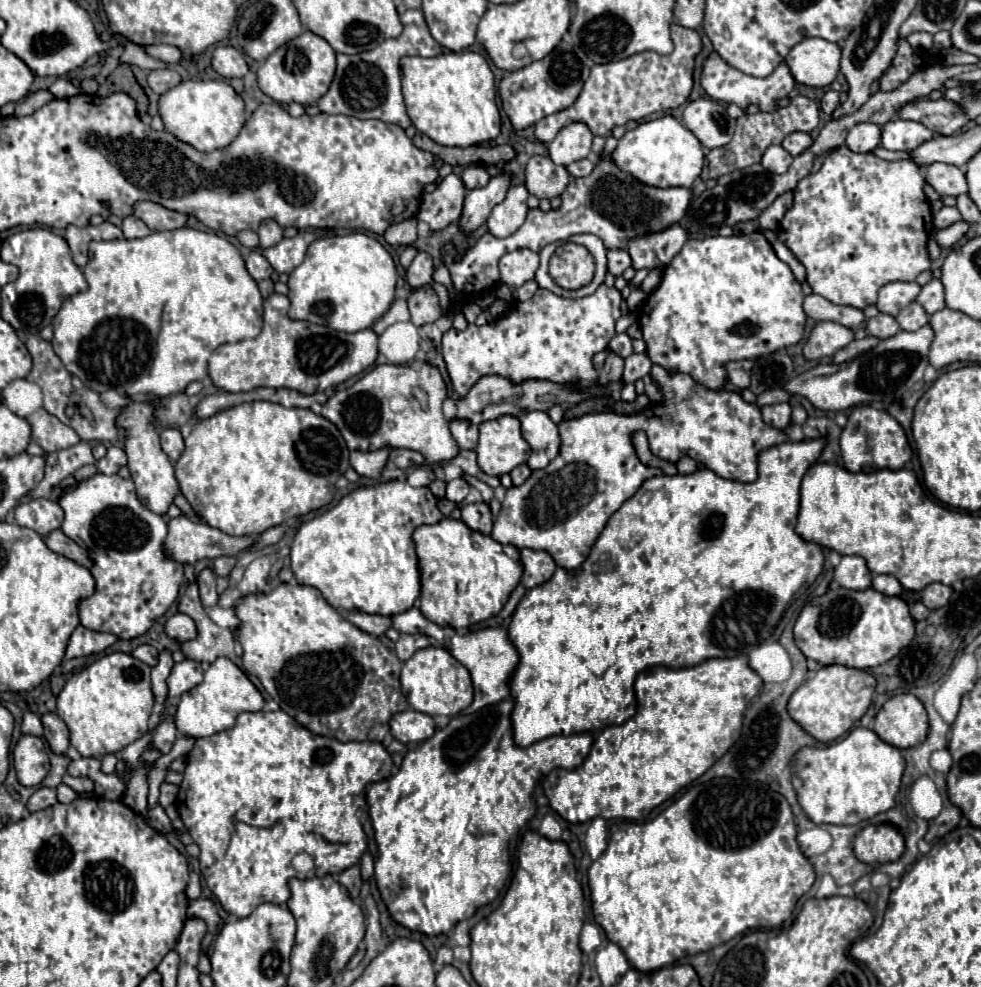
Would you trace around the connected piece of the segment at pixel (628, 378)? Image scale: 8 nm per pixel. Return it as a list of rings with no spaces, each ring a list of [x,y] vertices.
[[[633,353],[625,359],[625,371],[623,371],[623,383],[635,383],[637,379],[647,377],[651,371],[651,359],[645,353]]]

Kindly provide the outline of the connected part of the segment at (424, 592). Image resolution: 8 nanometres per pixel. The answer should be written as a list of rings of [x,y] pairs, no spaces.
[[[441,519],[437,525],[421,525],[413,541],[421,567],[421,613],[441,627],[463,631],[495,617],[521,583],[519,549],[471,531],[463,521]]]

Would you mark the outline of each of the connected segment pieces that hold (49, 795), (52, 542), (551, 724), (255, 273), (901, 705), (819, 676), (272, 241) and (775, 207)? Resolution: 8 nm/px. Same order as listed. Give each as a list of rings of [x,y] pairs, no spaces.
[[[41,787],[41,789],[37,789],[37,791],[29,797],[29,801],[27,801],[27,809],[29,809],[31,813],[35,813],[35,811],[47,809],[47,807],[51,807],[51,805],[55,805],[55,803],[57,803],[55,789]]]
[[[61,529],[51,531],[47,537],[43,537],[43,541],[45,541],[45,545],[47,545],[51,551],[55,551],[55,553],[59,553],[59,555],[65,555],[67,559],[73,559],[73,561],[77,561],[79,565],[91,567],[91,561],[89,561],[89,557],[87,557],[87,553],[85,553],[75,541],[71,541],[69,537],[65,537]]]
[[[815,439],[815,441],[801,441],[801,443],[795,443],[795,441],[789,441],[789,443],[781,443],[781,445],[775,445],[775,447],[771,447],[771,449],[765,449],[765,451],[763,451],[763,453],[761,453],[761,455],[759,455],[759,477],[757,477],[757,481],[753,481],[753,483],[737,483],[737,481],[729,481],[729,479],[723,479],[723,477],[719,477],[719,475],[715,475],[715,473],[713,473],[713,471],[711,471],[711,469],[697,469],[697,471],[695,471],[695,473],[691,473],[691,475],[673,475],[673,477],[669,477],[669,475],[661,475],[661,477],[651,477],[651,479],[647,479],[647,481],[645,481],[645,483],[643,483],[643,485],[641,485],[641,487],[639,487],[639,491],[637,491],[637,493],[635,493],[635,495],[633,495],[633,497],[631,497],[631,499],[629,499],[629,501],[627,501],[627,503],[623,503],[623,507],[621,507],[621,509],[619,509],[619,511],[617,511],[617,513],[613,513],[613,515],[611,515],[611,519],[609,519],[609,521],[607,521],[607,525],[605,525],[605,529],[603,529],[603,533],[601,533],[601,535],[599,535],[599,539],[597,539],[597,541],[595,541],[595,545],[593,545],[593,549],[591,549],[591,553],[589,553],[589,557],[587,557],[587,559],[585,559],[585,563],[583,563],[583,565],[581,565],[581,567],[579,567],[579,569],[573,569],[573,571],[569,571],[569,569],[563,569],[563,567],[559,567],[559,569],[557,569],[557,571],[555,571],[555,573],[553,573],[553,577],[551,577],[551,579],[549,579],[549,581],[547,581],[547,583],[543,583],[543,585],[539,585],[539,587],[535,587],[535,589],[531,589],[531,591],[527,591],[527,593],[525,593],[525,597],[523,597],[523,599],[521,599],[521,601],[519,601],[519,605],[517,605],[517,609],[515,609],[515,613],[513,613],[513,623],[509,623],[509,629],[507,629],[507,635],[509,635],[509,639],[511,639],[511,643],[513,643],[513,645],[515,645],[515,649],[517,649],[517,653],[519,653],[519,663],[517,663],[517,667],[515,667],[515,671],[513,671],[513,675],[511,675],[511,679],[509,679],[509,689],[511,689],[511,697],[513,697],[513,701],[515,701],[515,703],[513,703],[513,705],[515,705],[515,707],[513,707],[513,711],[511,711],[511,723],[513,723],[513,741],[515,741],[515,745],[517,745],[517,747],[529,747],[529,745],[533,745],[533,743],[535,743],[535,741],[541,741],[541,739],[545,739],[545,737],[551,737],[551,735],[575,735],[575,733],[599,733],[599,731],[601,731],[601,729],[605,729],[605,727],[609,727],[609,725],[621,725],[621,723],[625,723],[625,721],[629,721],[629,717],[633,717],[633,707],[634,707],[634,705],[636,705],[636,709],[637,709],[637,702],[636,702],[636,697],[635,697],[635,692],[634,692],[634,683],[635,683],[635,680],[636,680],[636,677],[637,677],[637,673],[641,673],[641,671],[643,671],[643,669],[647,669],[647,667],[653,667],[653,665],[665,665],[665,667],[669,667],[669,669],[683,669],[683,667],[685,667],[685,665],[697,665],[697,661],[707,661],[707,659],[709,659],[709,657],[737,657],[737,655],[747,655],[747,653],[751,653],[751,651],[753,651],[753,649],[755,649],[755,647],[757,647],[757,645],[761,645],[761,643],[763,643],[763,641],[765,641],[765,639],[769,639],[769,637],[771,637],[771,633],[773,633],[773,629],[775,629],[775,625],[777,625],[777,623],[779,623],[779,619],[781,619],[781,615],[783,615],[783,611],[785,611],[785,607],[787,607],[787,605],[789,605],[789,601],[791,601],[791,599],[793,599],[793,595],[795,595],[795,593],[797,593],[797,591],[799,591],[799,589],[801,589],[801,587],[803,587],[803,585],[811,585],[811,583],[813,583],[813,581],[815,581],[815,579],[817,579],[817,575],[819,575],[819,573],[821,573],[821,571],[823,571],[823,549],[821,549],[821,547],[819,547],[819,545],[815,545],[815,543],[807,543],[807,541],[803,541],[803,539],[801,539],[801,537],[799,537],[799,535],[797,535],[797,533],[795,533],[795,525],[797,525],[797,513],[799,513],[799,500],[800,500],[800,486],[801,486],[801,481],[802,481],[802,479],[803,479],[803,475],[805,475],[805,471],[807,471],[807,469],[809,469],[809,467],[811,467],[811,463],[815,463],[815,459],[817,459],[817,457],[819,457],[819,455],[821,455],[821,451],[823,451],[823,447],[825,447],[825,439]]]
[[[251,249],[251,251],[249,251],[245,263],[247,263],[247,271],[251,273],[251,277],[253,277],[255,281],[269,279],[269,275],[271,275],[271,271],[273,271],[273,267],[269,265],[269,261],[267,261],[257,249]]]
[[[909,693],[891,697],[875,717],[875,733],[899,749],[921,745],[929,733],[925,707]]]
[[[827,665],[821,667],[815,677],[807,679],[789,699],[789,715],[817,741],[835,741],[845,735],[869,709],[877,679],[863,671],[851,669],[845,665]]]
[[[269,219],[269,221],[263,221],[261,223],[257,235],[259,235],[259,247],[267,249],[267,247],[277,245],[283,239],[283,227],[277,225],[277,221]]]
[[[783,193],[781,197],[777,197],[777,201],[773,201],[773,205],[769,205],[769,209],[765,209],[761,215],[759,215],[759,225],[761,225],[761,231],[765,229],[777,229],[779,227],[779,221],[781,217],[789,211],[789,207],[793,205],[793,193]]]

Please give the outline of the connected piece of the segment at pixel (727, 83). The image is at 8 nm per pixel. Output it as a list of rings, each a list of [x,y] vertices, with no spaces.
[[[713,53],[711,59],[705,61],[705,67],[703,67],[703,73],[701,73],[701,85],[707,91],[707,95],[715,101],[737,103],[741,109],[747,109],[747,105],[757,103],[761,107],[761,111],[775,111],[777,101],[787,97],[787,93],[795,87],[795,79],[791,77],[791,71],[785,63],[781,63],[769,77],[757,79],[757,77],[751,77],[751,75],[745,75],[745,73],[733,69],[717,53]]]

